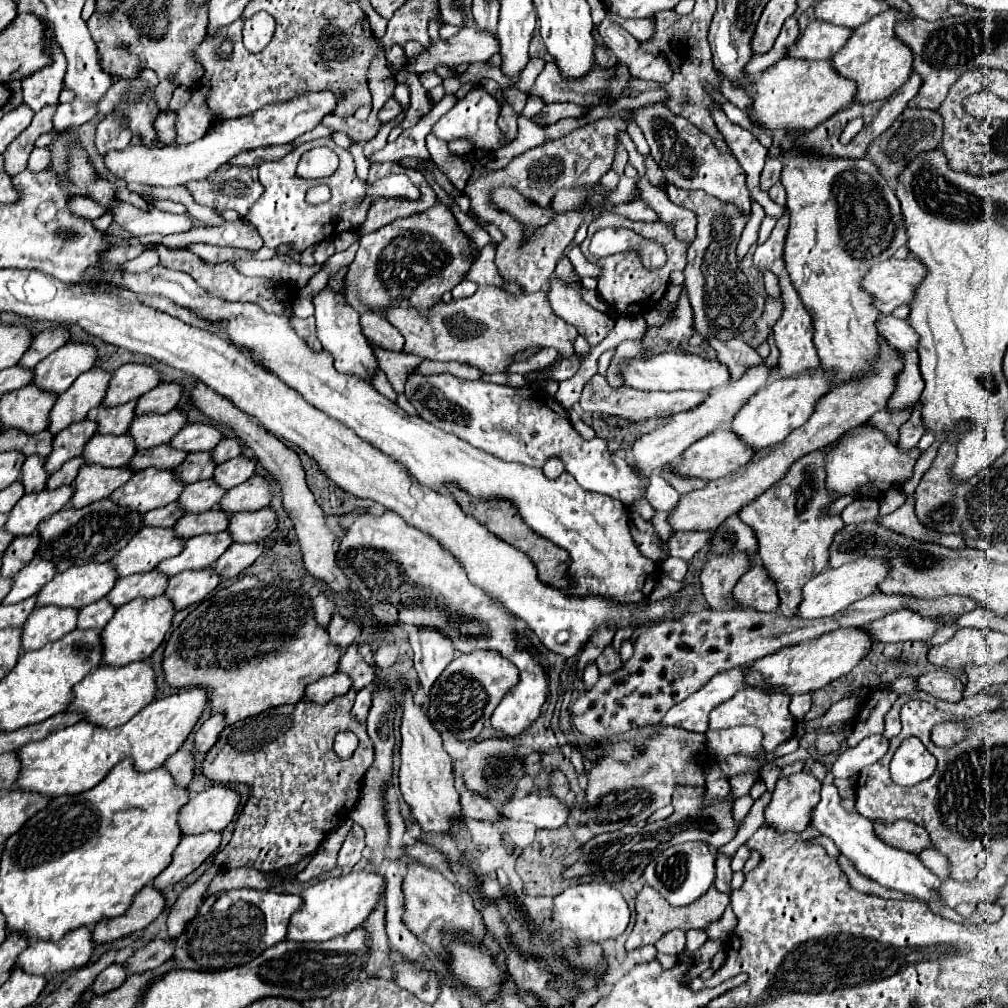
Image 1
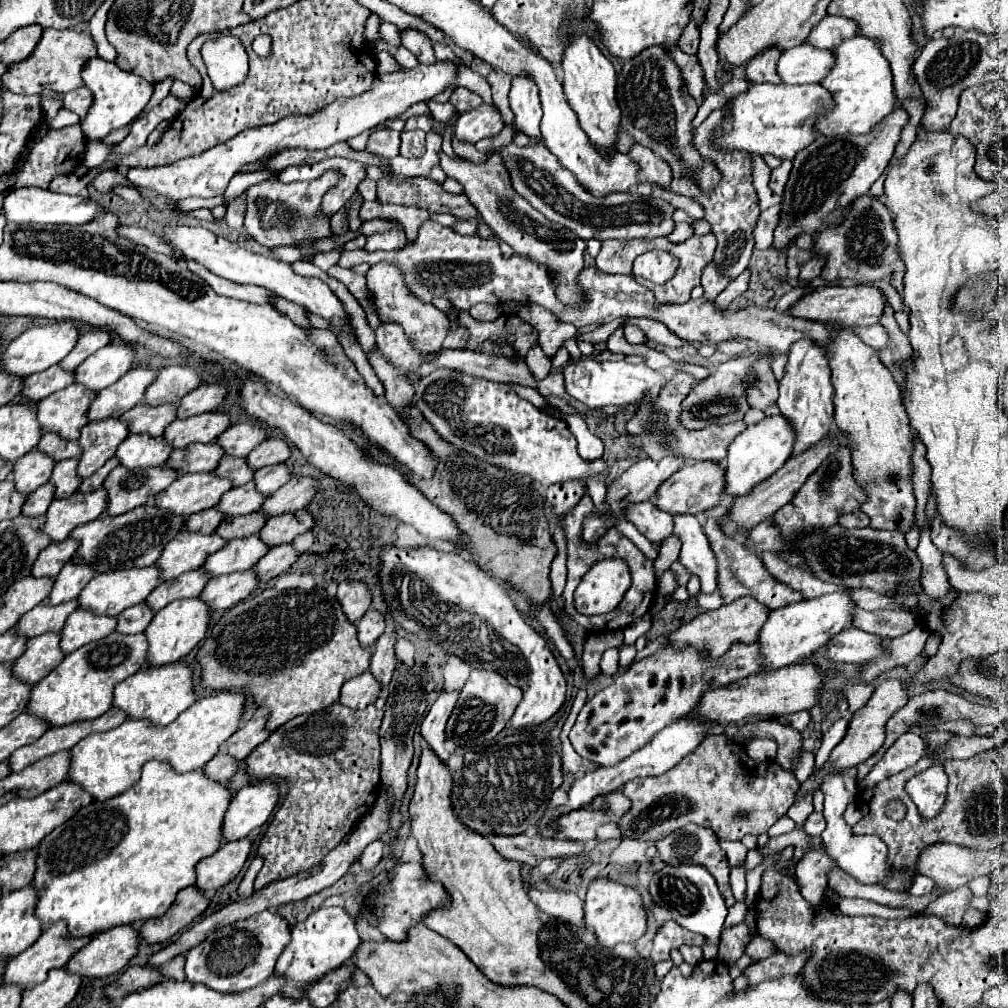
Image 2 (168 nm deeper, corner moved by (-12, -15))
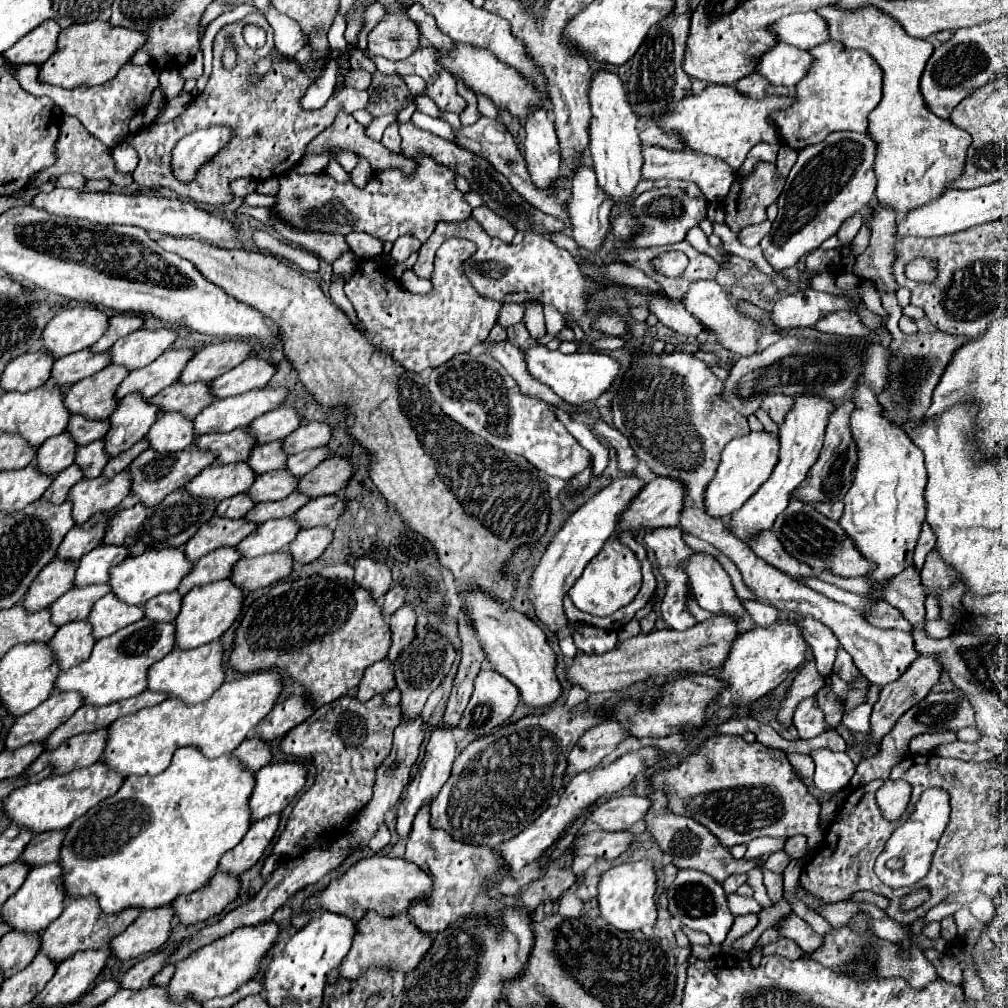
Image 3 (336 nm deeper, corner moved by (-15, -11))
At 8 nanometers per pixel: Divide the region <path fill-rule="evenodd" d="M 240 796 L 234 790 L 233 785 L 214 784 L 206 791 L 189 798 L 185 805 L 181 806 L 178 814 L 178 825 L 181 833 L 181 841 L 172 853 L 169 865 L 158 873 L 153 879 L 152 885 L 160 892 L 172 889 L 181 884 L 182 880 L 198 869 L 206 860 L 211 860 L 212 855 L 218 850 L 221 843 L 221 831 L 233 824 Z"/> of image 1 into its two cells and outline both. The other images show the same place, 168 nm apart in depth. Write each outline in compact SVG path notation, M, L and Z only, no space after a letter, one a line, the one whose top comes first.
M214 784L181 806L178 825L182 837L219 833L233 824L240 796L233 785Z
M221 832L182 837L172 853L169 865L155 876L152 885L162 892L181 884L192 871L198 869L206 860L211 860L220 846L221 837Z

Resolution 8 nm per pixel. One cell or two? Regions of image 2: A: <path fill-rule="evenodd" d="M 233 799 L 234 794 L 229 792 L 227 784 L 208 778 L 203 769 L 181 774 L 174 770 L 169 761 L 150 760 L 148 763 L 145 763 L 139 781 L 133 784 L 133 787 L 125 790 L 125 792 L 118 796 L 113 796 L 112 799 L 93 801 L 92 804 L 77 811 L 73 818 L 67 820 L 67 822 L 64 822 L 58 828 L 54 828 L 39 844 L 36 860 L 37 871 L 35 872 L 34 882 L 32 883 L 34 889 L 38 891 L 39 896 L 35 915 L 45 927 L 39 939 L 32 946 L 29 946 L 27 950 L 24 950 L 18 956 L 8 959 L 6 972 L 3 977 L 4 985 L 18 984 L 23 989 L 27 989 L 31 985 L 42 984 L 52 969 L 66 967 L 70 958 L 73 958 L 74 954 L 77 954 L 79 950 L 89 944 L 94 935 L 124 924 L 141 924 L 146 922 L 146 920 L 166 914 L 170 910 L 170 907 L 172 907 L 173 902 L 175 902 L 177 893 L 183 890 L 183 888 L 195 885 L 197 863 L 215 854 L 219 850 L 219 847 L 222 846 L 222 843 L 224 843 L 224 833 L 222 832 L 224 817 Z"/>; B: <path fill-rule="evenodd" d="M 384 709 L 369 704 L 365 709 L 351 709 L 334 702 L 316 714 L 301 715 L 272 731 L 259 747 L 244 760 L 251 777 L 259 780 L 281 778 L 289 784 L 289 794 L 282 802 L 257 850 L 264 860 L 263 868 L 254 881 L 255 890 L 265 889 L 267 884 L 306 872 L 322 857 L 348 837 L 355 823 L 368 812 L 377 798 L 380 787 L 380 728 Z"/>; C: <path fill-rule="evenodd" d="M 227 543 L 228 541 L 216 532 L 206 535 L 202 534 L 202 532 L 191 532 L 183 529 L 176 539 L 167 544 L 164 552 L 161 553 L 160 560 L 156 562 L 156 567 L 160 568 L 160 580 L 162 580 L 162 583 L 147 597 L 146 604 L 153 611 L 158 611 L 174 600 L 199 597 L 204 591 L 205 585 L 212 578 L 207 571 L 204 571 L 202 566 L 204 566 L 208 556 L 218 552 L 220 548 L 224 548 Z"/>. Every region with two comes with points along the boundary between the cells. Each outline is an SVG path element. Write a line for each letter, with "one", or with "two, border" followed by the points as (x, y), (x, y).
A: two, border (45, 926), (63, 919), (68, 931), (75, 937), (92, 936)
B: one
C: two, border (201, 567), (184, 571), (162, 582)

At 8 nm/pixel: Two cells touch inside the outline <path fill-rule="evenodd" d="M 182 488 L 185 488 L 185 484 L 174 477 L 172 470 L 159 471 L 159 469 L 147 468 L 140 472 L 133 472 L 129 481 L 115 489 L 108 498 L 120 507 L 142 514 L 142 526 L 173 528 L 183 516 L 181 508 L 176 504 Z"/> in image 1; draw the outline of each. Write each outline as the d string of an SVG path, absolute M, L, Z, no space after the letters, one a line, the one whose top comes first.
M147 468L133 472L129 481L115 489L108 498L120 507L145 514L177 502L182 488L185 484L174 477L172 470Z
M176 502L169 503L165 507L152 509L142 514L142 526L173 528L181 516L183 512Z

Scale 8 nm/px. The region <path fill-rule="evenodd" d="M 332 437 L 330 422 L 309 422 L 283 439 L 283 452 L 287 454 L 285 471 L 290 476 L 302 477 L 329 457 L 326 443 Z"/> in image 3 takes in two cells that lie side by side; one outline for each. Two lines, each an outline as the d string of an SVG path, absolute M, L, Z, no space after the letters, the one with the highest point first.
M309 422L300 425L296 431L288 434L283 439L283 452L287 456L326 447L332 437L330 422Z
M326 447L314 448L287 456L285 471L288 471L290 476L302 477L329 456L329 449Z

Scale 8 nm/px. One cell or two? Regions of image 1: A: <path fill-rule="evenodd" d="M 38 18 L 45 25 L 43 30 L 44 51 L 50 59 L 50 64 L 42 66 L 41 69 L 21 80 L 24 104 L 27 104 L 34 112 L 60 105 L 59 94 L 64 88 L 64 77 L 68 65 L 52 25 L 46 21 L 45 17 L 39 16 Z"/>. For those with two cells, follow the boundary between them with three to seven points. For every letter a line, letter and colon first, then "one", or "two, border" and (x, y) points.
A: one

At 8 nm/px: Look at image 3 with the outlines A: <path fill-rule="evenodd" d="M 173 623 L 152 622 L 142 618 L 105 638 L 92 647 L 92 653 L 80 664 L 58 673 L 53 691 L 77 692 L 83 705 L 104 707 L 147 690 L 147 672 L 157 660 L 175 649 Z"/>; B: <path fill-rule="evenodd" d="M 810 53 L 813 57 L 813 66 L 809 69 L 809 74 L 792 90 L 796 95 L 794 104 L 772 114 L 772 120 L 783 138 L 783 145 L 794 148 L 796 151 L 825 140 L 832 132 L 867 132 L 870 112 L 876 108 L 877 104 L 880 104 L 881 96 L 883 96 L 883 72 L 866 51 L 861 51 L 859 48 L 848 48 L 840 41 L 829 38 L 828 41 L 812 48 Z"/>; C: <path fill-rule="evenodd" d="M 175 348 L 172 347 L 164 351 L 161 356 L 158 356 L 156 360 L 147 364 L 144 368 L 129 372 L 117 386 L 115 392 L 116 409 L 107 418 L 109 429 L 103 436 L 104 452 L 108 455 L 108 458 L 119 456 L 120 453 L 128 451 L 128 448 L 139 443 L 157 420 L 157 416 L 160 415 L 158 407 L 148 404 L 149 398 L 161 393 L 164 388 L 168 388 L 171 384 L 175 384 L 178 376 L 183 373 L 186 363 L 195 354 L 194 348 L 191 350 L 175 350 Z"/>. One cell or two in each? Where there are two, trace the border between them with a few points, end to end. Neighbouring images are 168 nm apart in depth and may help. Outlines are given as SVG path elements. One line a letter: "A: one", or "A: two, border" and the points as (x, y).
A: one
B: one
C: two, border (117, 401), (127, 393), (135, 392), (147, 401)

